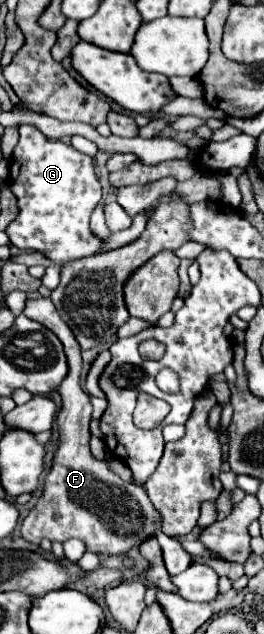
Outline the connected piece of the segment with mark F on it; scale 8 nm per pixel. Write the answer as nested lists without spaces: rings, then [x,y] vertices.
[[[50,298],[28,300],[24,316],[40,322],[60,338],[68,360],[68,374],[58,388],[62,396],[62,410],[56,420],[60,430],[60,448],[54,456],[52,472],[46,478],[42,496],[22,522],[22,538],[34,546],[40,546],[42,538],[48,538],[50,542],[66,542],[70,538],[78,538],[88,546],[90,552],[126,554],[130,548],[140,546],[142,540],[156,536],[154,518],[162,522],[162,516],[152,506],[144,488],[124,482],[118,474],[110,470],[108,460],[98,460],[90,454],[88,424],[92,418],[92,404],[90,396],[82,388],[80,346],[70,328],[58,316],[52,300]]]

